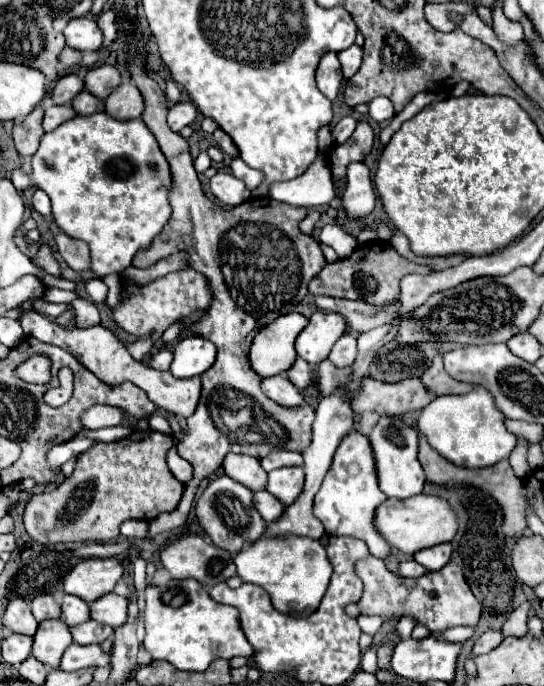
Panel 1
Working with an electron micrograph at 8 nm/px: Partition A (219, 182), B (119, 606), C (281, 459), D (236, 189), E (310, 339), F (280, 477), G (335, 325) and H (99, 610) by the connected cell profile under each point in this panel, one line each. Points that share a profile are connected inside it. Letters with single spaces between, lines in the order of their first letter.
A D
B H
C
E G
F

